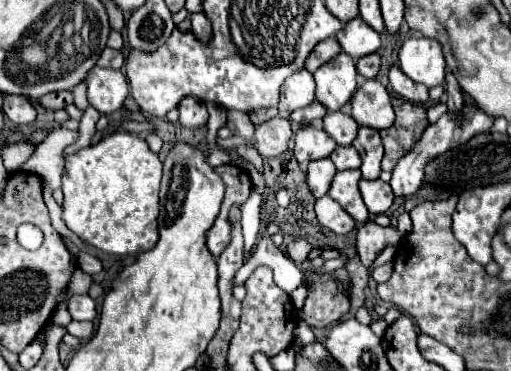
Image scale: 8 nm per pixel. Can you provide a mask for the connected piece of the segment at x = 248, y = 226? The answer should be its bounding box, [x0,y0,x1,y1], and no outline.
[241,188,263,252]

